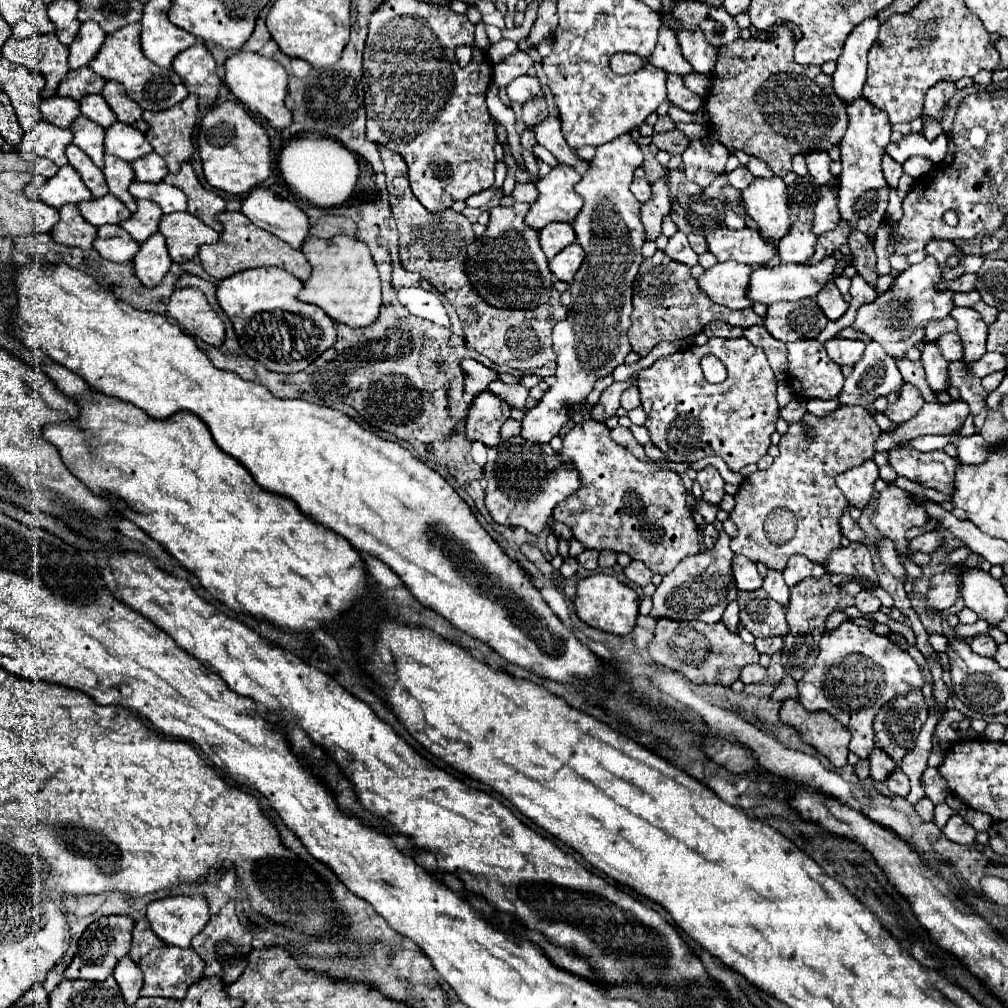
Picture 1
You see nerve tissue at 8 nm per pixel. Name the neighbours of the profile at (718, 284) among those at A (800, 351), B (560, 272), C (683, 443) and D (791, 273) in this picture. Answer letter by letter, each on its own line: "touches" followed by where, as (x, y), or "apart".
A: apart
B: apart
C: apart
D: touches (748, 285)

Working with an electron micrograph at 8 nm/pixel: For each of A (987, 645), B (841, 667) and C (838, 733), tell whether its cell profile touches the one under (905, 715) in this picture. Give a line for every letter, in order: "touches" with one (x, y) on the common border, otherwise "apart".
A: apart
B: touches (882, 707)
C: apart

